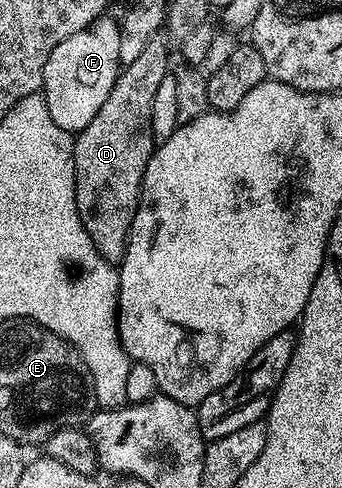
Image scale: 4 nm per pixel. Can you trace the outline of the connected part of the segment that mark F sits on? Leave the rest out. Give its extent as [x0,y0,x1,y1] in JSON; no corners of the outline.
[40,16,120,136]

